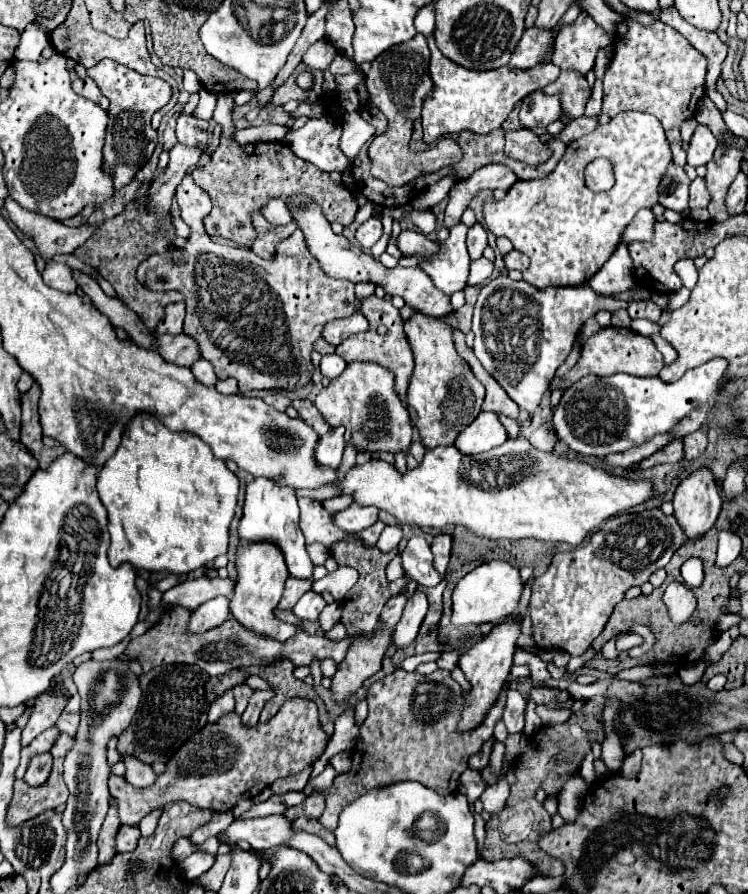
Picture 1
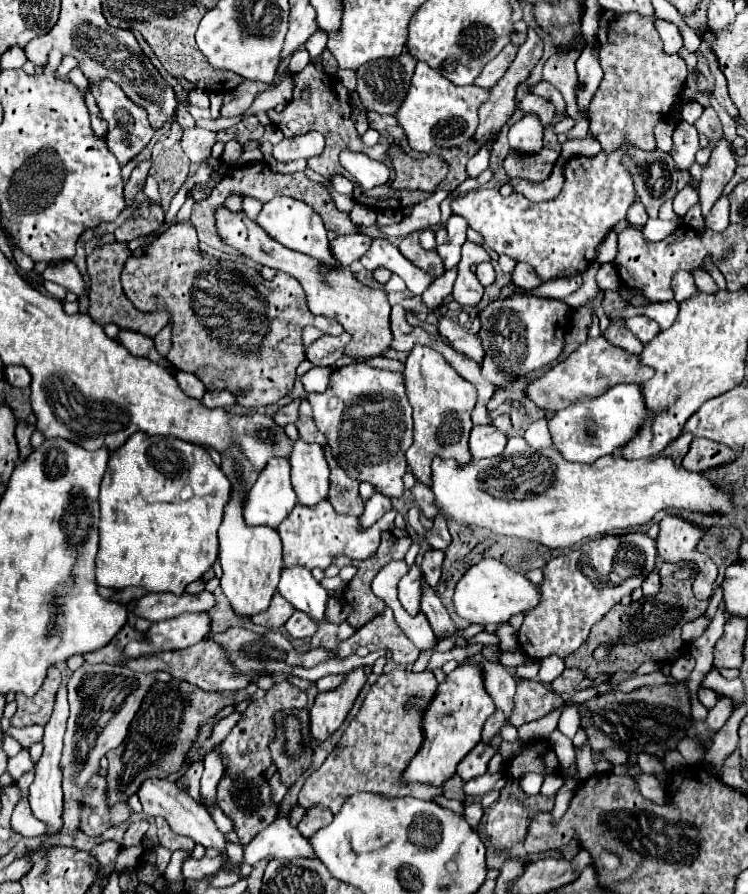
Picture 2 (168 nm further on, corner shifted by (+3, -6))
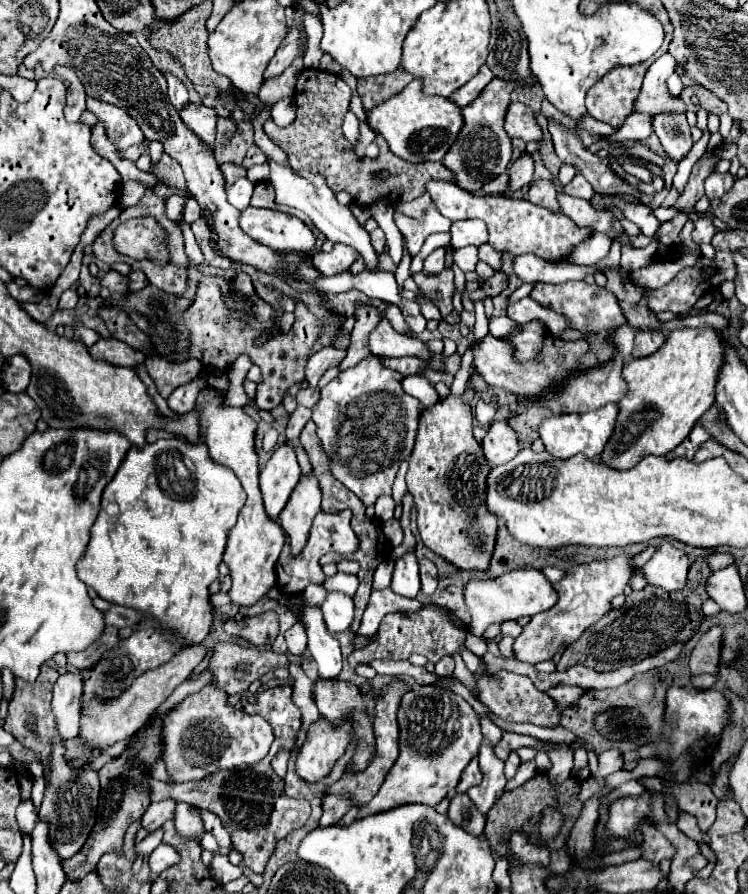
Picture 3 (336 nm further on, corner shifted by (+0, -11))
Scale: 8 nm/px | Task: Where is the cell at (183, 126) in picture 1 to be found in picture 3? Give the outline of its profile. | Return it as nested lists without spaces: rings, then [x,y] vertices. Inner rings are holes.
[[[164,73],[164,77],[168,81],[168,97],[170,97],[170,103],[176,107],[178,113],[182,113],[184,107],[190,103],[188,91],[186,91],[184,83],[178,77],[174,77],[172,73]]]

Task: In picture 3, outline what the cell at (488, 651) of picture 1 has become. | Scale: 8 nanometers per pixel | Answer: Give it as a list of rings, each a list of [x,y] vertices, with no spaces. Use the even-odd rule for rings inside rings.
[[[414,685],[412,691],[408,691],[402,697],[402,703],[398,709],[398,721],[400,721],[400,757],[394,763],[392,771],[388,773],[378,795],[360,809],[358,817],[388,811],[388,809],[404,805],[404,803],[424,803],[424,805],[432,805],[432,807],[438,805],[458,785],[460,773],[470,763],[470,759],[478,755],[480,743],[482,743],[480,715],[470,707],[470,703],[464,697],[450,695],[448,689]]]

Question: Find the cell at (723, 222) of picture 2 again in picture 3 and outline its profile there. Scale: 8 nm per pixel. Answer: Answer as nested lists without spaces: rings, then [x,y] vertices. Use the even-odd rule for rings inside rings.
[[[696,219],[694,221],[694,231],[692,231],[692,237],[698,245],[702,243],[710,243],[712,237],[718,233],[716,225],[710,221],[710,219]]]

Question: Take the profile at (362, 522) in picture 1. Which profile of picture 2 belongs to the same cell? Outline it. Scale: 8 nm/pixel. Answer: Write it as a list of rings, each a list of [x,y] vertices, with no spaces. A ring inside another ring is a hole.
[[[373,494],[367,502],[365,502],[365,512],[361,514],[361,526],[369,528],[373,526],[385,512],[391,510],[391,500],[385,498],[383,494]]]

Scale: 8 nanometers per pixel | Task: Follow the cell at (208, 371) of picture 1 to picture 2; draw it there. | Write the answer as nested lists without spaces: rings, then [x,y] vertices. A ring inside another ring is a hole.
[[[177,372],[175,380],[177,380],[179,388],[181,388],[189,398],[197,398],[197,400],[203,398],[205,386],[203,386],[203,382],[201,382],[195,374],[189,374],[189,372]]]

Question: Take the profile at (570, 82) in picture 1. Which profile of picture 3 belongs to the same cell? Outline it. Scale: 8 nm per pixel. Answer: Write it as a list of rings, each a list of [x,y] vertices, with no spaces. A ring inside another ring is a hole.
[[[510,103],[506,113],[506,131],[510,137],[520,137],[524,141],[542,139],[542,127],[538,125],[536,115],[524,103]]]

